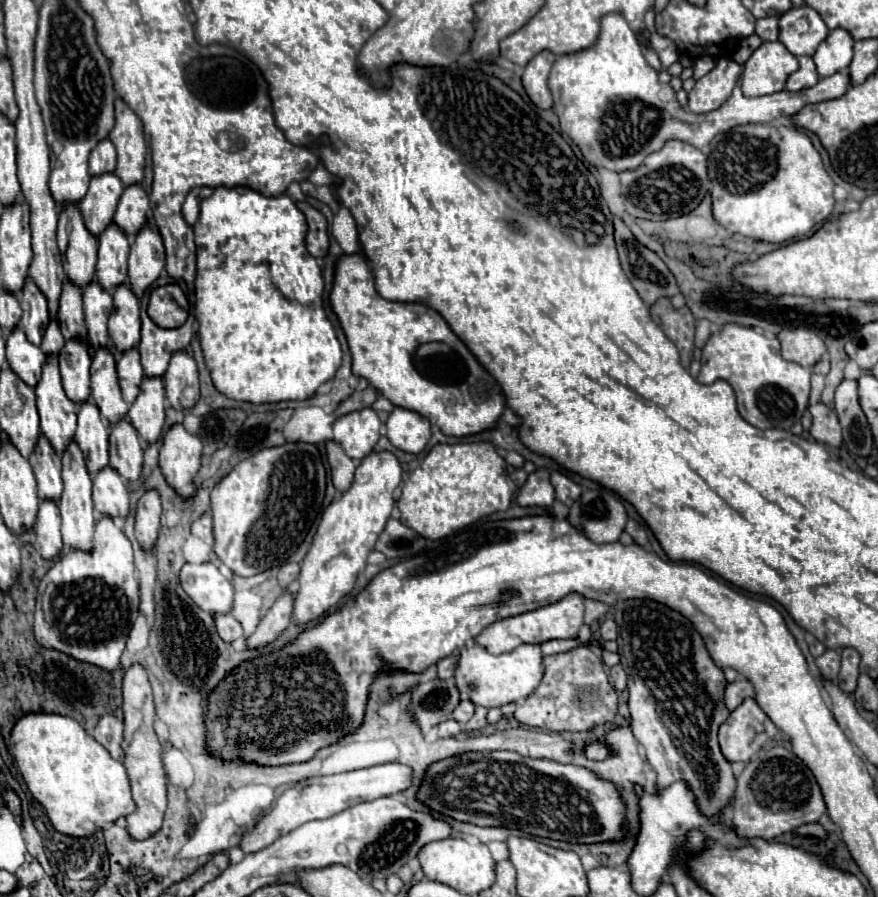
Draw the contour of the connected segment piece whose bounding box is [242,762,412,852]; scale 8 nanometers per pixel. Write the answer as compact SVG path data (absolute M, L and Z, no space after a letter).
M392 762L392 764L380 764L380 766L370 766L370 768L332 774L332 776L316 776L316 778L298 782L296 786L288 788L278 798L276 808L270 814L260 818L260 822L246 836L242 836L242 848L246 852L258 852L258 850L270 846L282 834L302 826L304 822L330 818L354 804L376 800L376 798L388 796L388 794L396 794L410 786L410 774L412 774L412 770L408 766Z

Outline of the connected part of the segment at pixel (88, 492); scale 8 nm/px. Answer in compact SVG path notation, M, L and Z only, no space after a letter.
M76 440L68 444L68 448L62 452L62 480L64 480L64 492L58 502L62 512L62 538L64 544L70 548L80 550L92 550L92 532L94 532L94 510L92 510L92 480L84 464L84 456Z

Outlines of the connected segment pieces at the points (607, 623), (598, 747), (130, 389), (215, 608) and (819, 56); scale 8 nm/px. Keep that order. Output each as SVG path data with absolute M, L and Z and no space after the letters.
M606 618L602 622L600 634L602 634L602 640L616 640L616 622L614 622L614 618Z
M592 744L586 748L586 756L592 758L592 760L602 760L610 754L610 750L604 746L604 744Z
M130 348L122 354L122 358L116 364L118 378L120 378L120 390L126 404L132 404L140 392L140 382L144 378L144 370L140 364L140 354L136 348Z
M184 564L180 570L180 584L184 592L206 612L226 614L230 612L234 588L220 574L214 564Z
M836 28L828 34L828 38L812 54L812 60L816 64L816 70L818 70L820 78L832 76L832 74L842 72L850 66L852 44L854 44L852 36L842 28Z

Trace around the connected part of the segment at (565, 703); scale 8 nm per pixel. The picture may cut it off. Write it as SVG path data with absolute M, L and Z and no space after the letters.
M578 646L568 652L544 658L544 678L528 698L516 704L514 718L524 726L544 728L550 732L580 732L612 722L616 708L618 698L608 682L608 676L604 674L602 660L590 648Z

